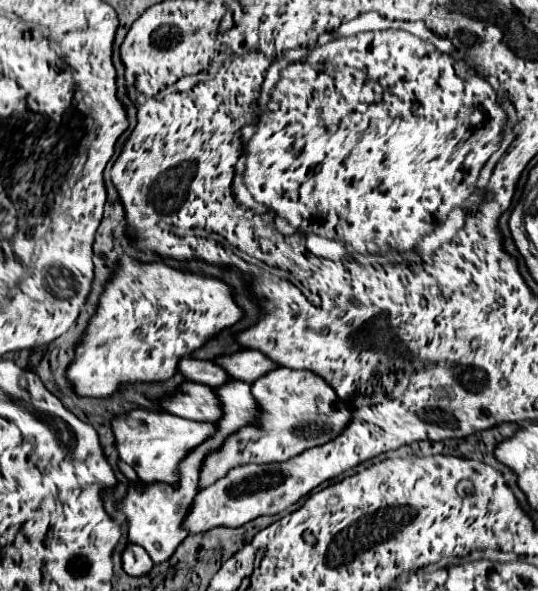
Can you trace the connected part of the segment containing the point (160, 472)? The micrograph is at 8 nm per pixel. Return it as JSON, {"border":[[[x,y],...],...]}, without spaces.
{"border":[[[134,408],[126,414],[120,414],[120,418],[112,418],[110,426],[116,438],[114,446],[120,460],[132,466],[140,476],[140,480],[144,482],[158,480],[168,484],[178,482],[176,468],[180,460],[186,456],[186,452],[198,446],[206,436],[214,432],[214,426],[210,422],[192,422],[168,412],[150,412],[142,408]]]}

